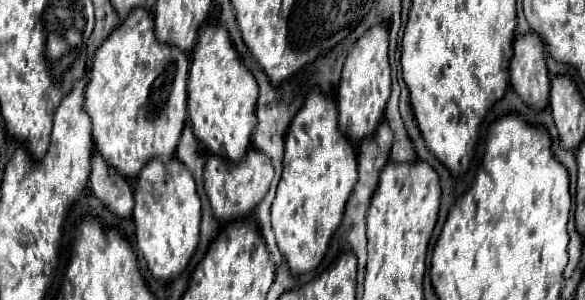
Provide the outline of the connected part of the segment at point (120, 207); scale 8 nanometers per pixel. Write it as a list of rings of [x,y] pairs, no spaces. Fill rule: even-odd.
[[[94,153],[92,157],[92,193],[102,201],[102,205],[120,219],[130,219],[132,215],[132,185],[124,177],[110,177],[110,167],[104,159]]]

